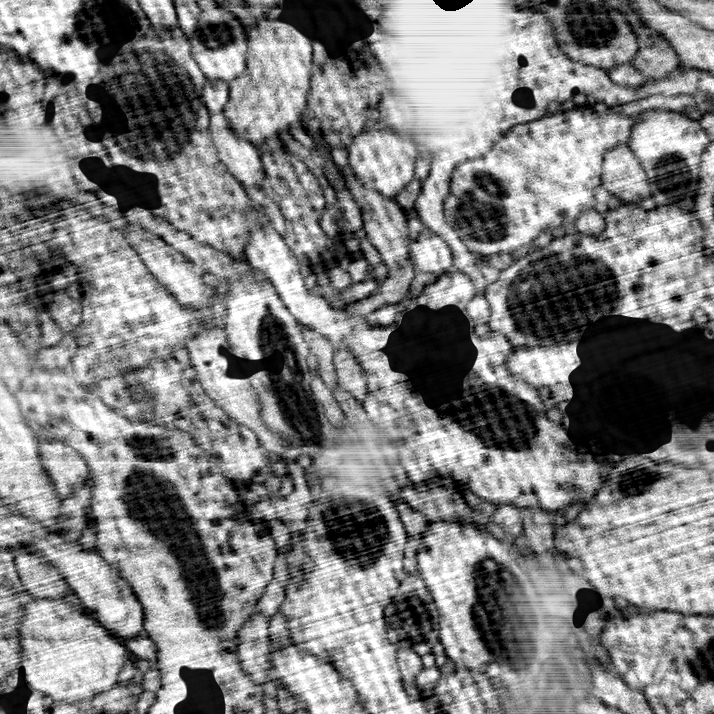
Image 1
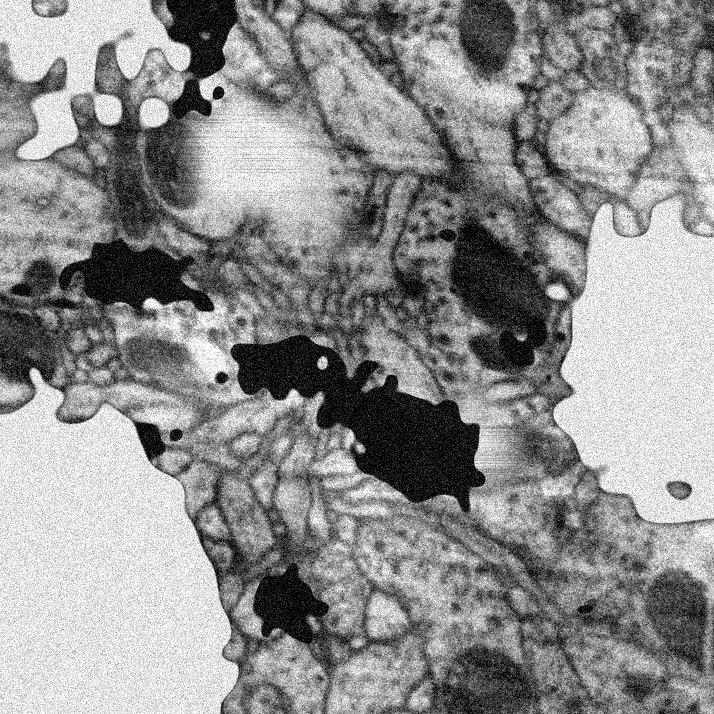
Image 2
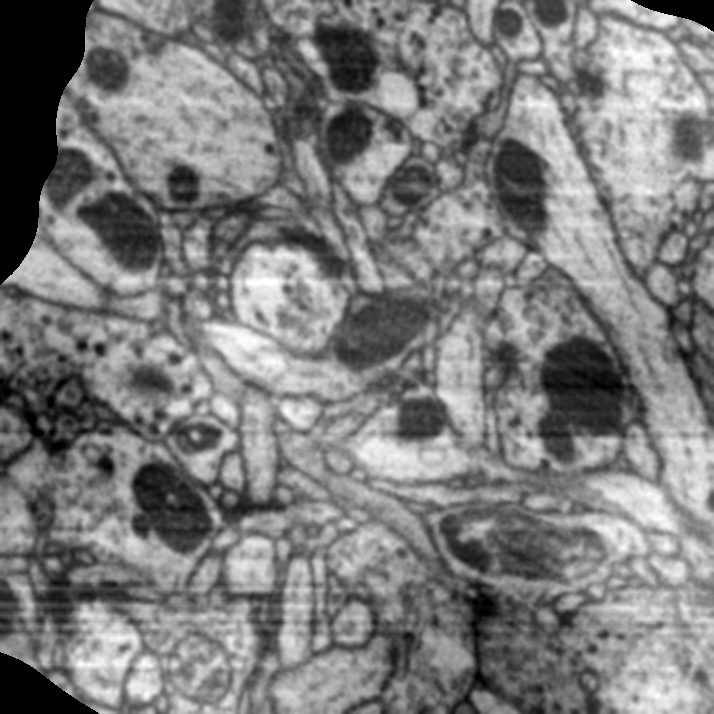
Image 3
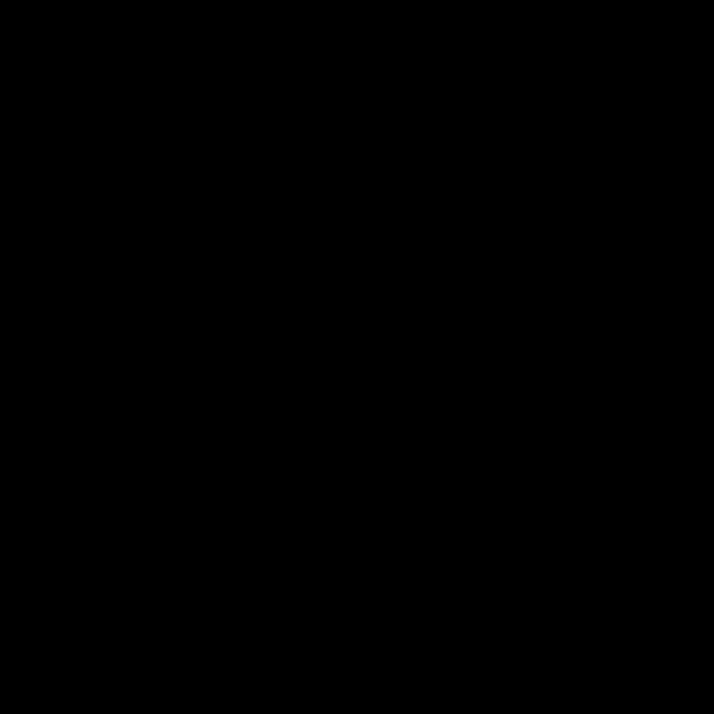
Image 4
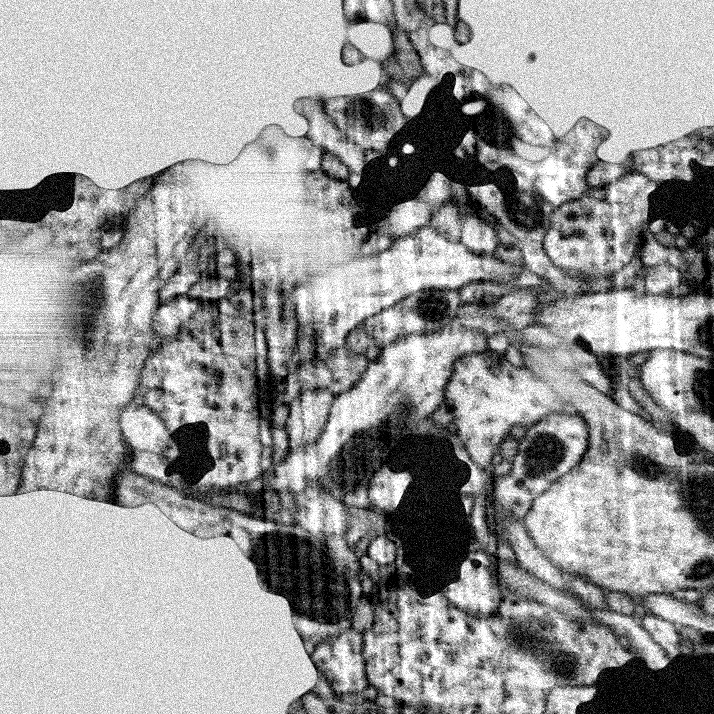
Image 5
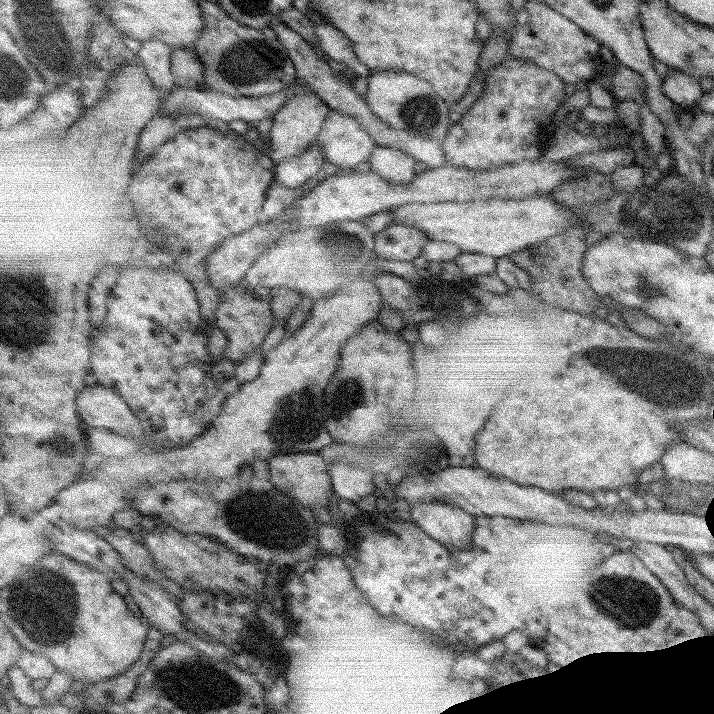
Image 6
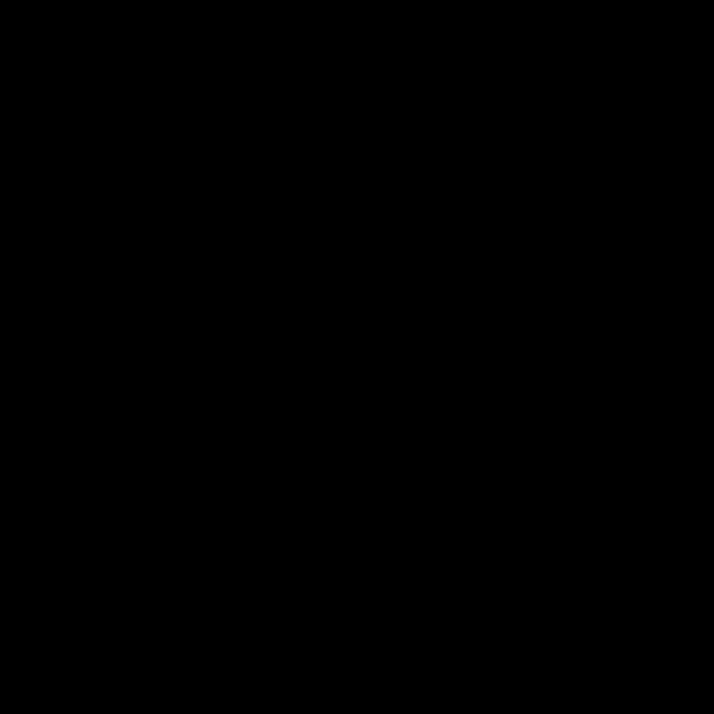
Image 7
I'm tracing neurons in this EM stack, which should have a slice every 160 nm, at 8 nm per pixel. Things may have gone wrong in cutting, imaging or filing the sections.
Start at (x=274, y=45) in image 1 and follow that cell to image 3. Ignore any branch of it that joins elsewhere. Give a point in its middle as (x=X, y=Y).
(x=325, y=686)

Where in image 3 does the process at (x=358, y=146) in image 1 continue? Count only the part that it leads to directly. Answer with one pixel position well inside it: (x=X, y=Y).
(x=248, y=565)

